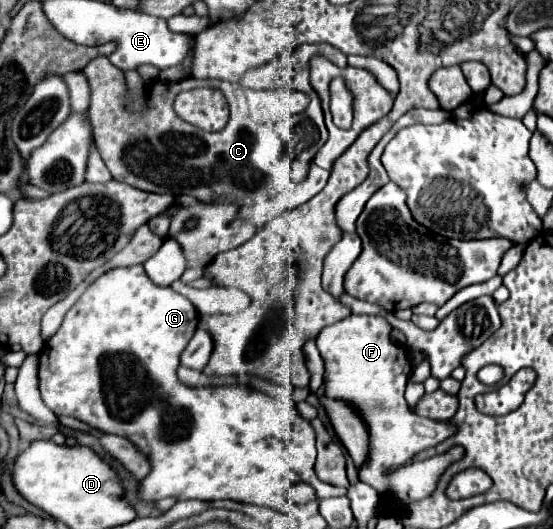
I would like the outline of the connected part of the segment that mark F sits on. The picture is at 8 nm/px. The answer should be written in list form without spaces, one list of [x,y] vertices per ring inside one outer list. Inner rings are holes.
[[[349,316],[345,320],[339,320],[323,328],[323,332],[319,332],[319,336],[315,338],[315,344],[325,362],[325,394],[329,398],[347,402],[353,410],[357,410],[369,432],[369,458],[357,470],[359,480],[373,486],[379,496],[387,496],[389,502],[401,504],[405,508],[413,504],[407,504],[407,500],[431,496],[437,488],[441,474],[453,462],[461,460],[465,450],[461,446],[455,446],[445,454],[415,464],[406,463],[413,454],[437,446],[449,436],[457,434],[457,426],[453,422],[431,420],[408,408],[404,394],[413,370],[409,346],[405,348],[401,344],[395,344],[389,338],[387,320],[379,316]],[[399,436],[403,436],[403,440],[399,440]],[[391,466],[397,466],[397,469],[385,474],[385,470]],[[403,495],[407,500],[403,500]]]

